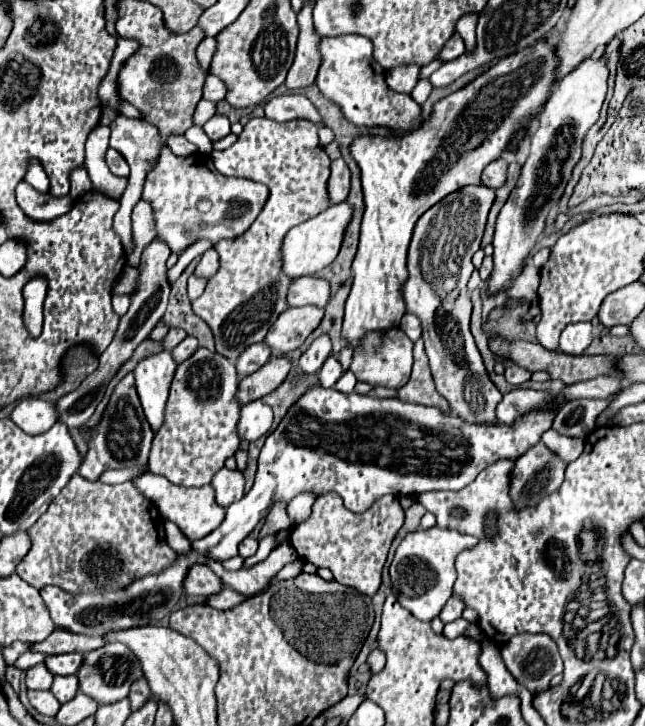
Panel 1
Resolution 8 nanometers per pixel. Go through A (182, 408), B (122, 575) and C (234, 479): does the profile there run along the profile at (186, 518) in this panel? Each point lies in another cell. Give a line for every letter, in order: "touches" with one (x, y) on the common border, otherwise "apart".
A: touches (173, 482)
B: touches (148, 500)
C: touches (215, 497)

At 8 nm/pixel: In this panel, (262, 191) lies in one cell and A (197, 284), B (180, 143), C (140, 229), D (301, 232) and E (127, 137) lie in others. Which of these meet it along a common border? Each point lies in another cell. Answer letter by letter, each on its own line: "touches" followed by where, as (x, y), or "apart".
A: apart
B: touches (178, 154)
C: touches (151, 216)
D: apart
E: touches (147, 172)

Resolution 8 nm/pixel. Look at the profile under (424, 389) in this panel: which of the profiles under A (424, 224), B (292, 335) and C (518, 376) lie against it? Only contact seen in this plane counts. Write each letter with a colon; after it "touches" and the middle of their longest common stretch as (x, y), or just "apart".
A: touches (431, 376)
B: apart
C: apart

